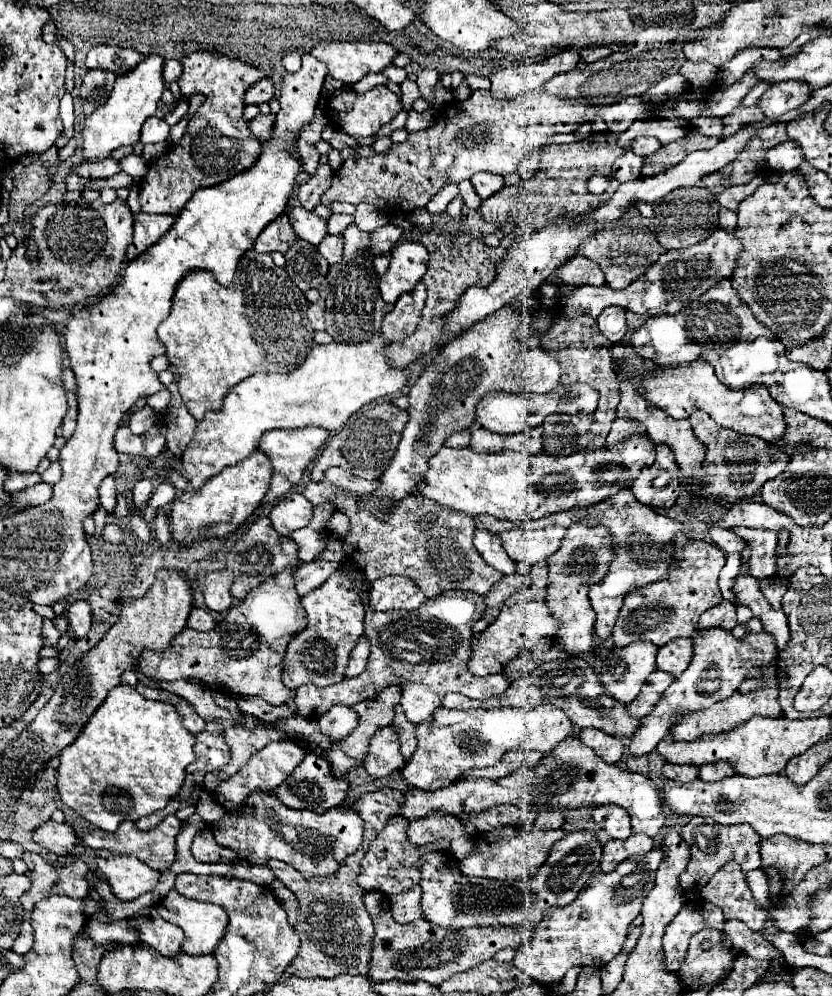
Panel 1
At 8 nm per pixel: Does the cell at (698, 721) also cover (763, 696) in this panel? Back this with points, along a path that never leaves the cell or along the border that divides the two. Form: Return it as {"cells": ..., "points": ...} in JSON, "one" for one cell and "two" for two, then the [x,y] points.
{"cells":"one","points":[[745,708]]}

